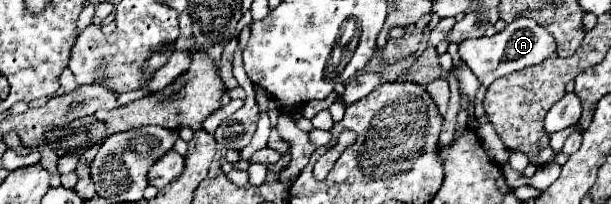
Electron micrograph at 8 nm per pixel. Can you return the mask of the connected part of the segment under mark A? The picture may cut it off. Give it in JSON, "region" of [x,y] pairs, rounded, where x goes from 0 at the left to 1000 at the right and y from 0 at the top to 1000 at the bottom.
{"region":[[[849,88],[846,108],[830,118],[830,137],[804,186],[791,176],[791,186],[771,186],[771,196],[758,196],[751,216],[751,275],[755,294],[771,333],[771,353],[781,373],[781,392],[787,402],[787,422],[800,422],[807,392],[830,373],[836,353],[885,314],[889,294],[895,294],[899,275],[908,265],[908,196],[905,176],[885,137],[879,108],[872,108],[869,88]]]}

